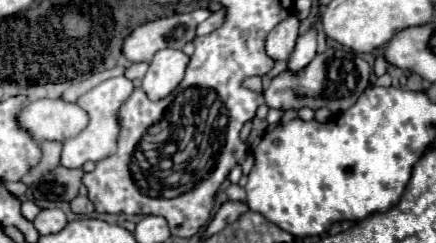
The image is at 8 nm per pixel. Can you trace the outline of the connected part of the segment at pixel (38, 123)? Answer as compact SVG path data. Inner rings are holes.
M41 99L21 107L17 123L35 141L65 141L87 125L87 113L75 103L61 99Z

